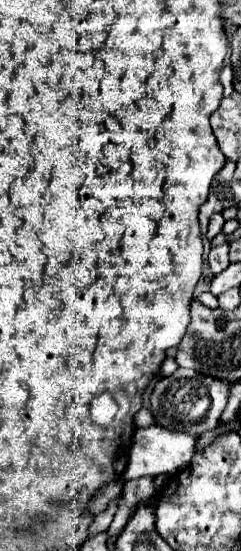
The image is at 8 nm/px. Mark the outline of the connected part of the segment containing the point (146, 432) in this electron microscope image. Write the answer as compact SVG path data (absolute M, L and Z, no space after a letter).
M150 425L146 429L138 429L134 435L134 447L130 451L130 461L124 473L124 479L138 479L138 477L158 477L158 475L174 475L190 465L190 459L196 451L200 435L194 433L180 433L170 431L160 425Z

